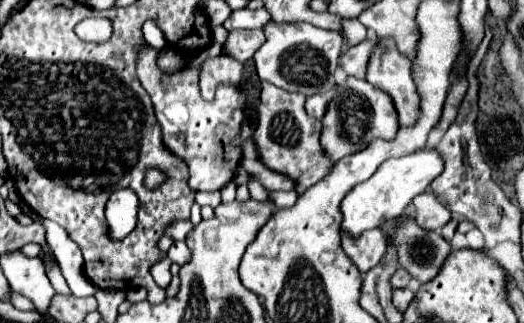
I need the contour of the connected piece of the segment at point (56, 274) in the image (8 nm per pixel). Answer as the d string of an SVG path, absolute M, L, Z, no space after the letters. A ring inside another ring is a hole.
M53 266L52 270L50 270L50 272L47 272L47 276L56 293L70 295L71 291L60 269L58 268L58 266Z

